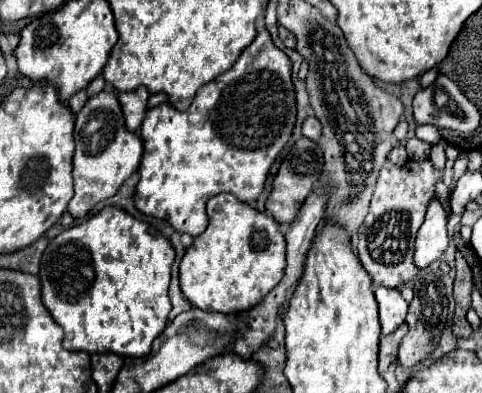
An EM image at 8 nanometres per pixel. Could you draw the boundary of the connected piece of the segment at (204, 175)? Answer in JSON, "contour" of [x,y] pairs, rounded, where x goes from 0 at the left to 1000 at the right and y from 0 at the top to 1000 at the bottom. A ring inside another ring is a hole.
{"contour":[[[537,71],[525,112],[500,132],[492,163],[425,214],[384,282],[369,282],[355,265],[330,265],[305,280],[293,316],[297,402],[288,417],[288,463],[280,478],[280,524],[288,539],[346,560],[367,590],[388,590],[400,606],[429,580],[425,519],[434,504],[475,489],[504,514],[529,514],[546,489],[550,453],[575,392],[595,366],[608,316],[612,316],[612,234],[604,209],[604,158],[600,148],[562,107],[558,81]]]}

